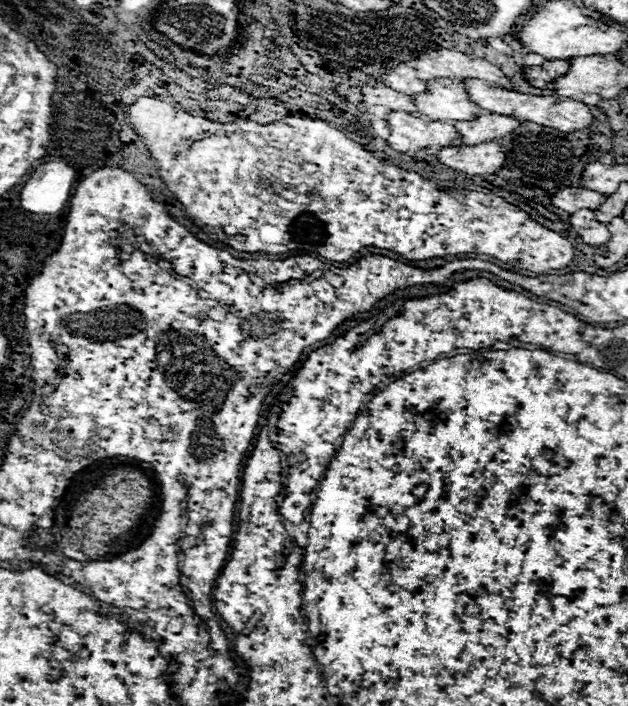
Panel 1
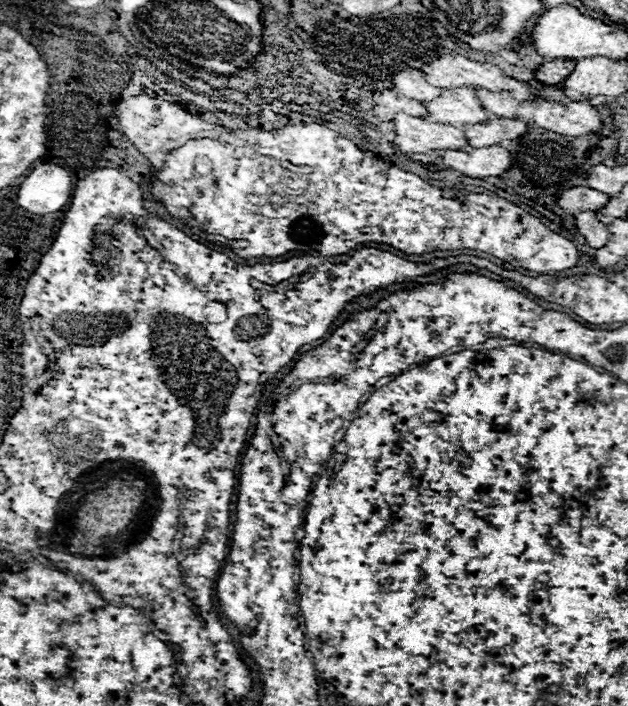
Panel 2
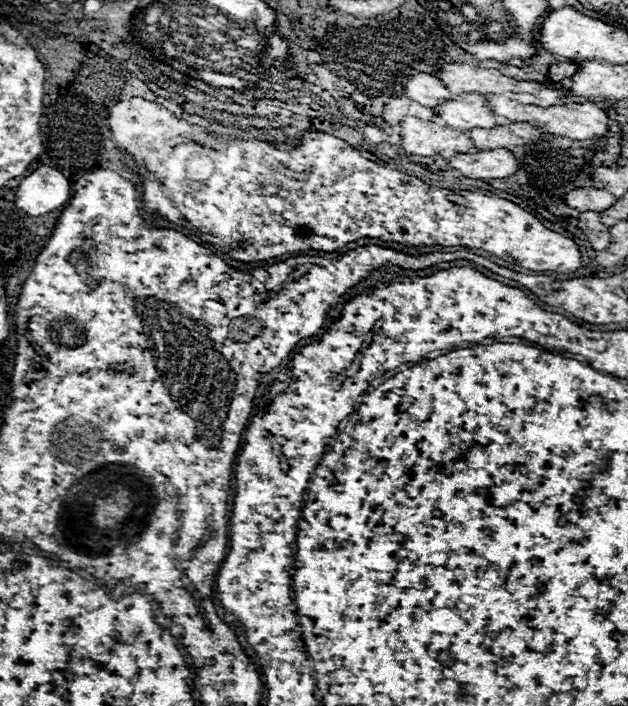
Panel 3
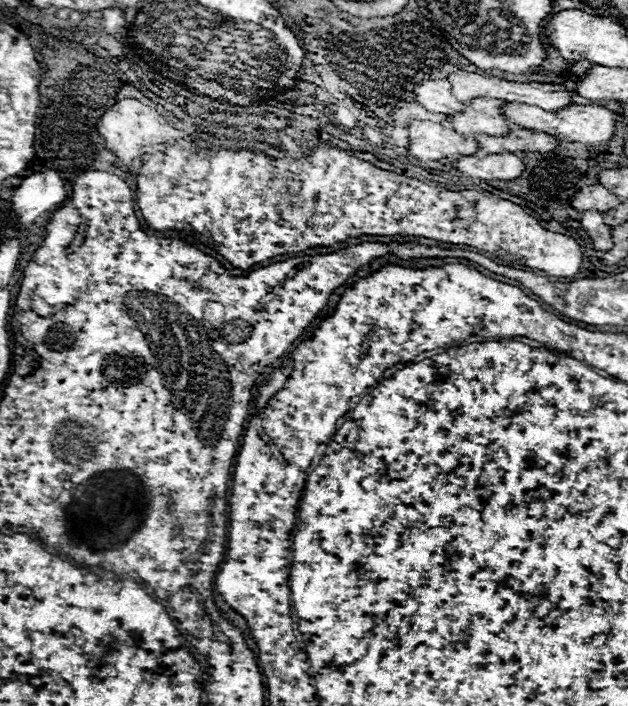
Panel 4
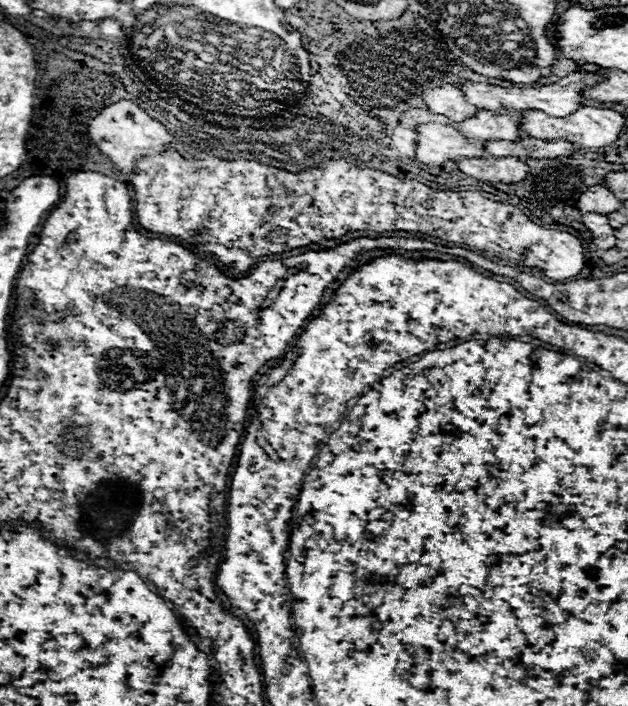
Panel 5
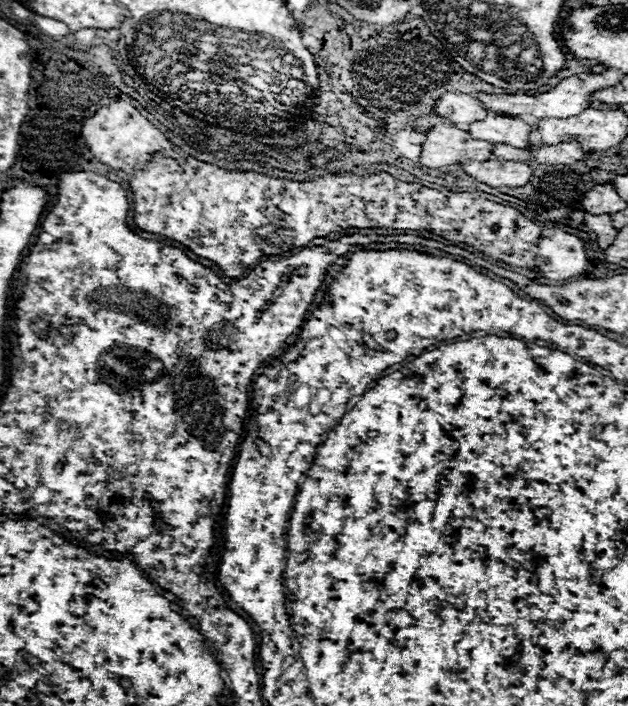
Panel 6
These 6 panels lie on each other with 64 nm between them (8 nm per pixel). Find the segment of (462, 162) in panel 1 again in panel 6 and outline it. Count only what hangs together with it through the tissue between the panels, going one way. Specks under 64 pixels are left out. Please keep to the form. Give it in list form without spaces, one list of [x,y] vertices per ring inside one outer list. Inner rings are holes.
[[[502,160],[462,162],[462,170],[470,174],[474,180],[488,184],[492,188],[500,188],[500,186],[520,188],[526,186],[534,176],[532,168],[524,162],[502,162]]]

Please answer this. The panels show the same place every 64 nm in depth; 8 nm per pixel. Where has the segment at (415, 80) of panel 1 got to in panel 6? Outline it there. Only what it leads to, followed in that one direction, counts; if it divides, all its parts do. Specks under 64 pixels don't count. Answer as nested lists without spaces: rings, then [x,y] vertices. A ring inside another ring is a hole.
[[[446,94],[438,100],[436,110],[442,118],[448,118],[456,126],[468,126],[470,122],[478,122],[486,118],[490,112],[468,94]]]

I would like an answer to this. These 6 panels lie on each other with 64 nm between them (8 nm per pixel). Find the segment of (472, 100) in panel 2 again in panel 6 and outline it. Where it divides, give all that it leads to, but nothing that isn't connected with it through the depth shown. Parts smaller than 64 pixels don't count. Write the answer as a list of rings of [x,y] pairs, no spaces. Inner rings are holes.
[[[488,114],[488,118],[470,124],[468,132],[490,144],[510,144],[514,148],[528,148],[532,126],[528,126],[518,116],[498,116]]]

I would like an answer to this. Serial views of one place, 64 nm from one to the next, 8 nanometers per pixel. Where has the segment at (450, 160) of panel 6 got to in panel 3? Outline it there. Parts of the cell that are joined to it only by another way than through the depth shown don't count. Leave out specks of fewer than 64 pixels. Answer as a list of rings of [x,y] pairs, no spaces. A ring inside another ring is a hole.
[[[406,116],[400,122],[404,132],[402,148],[406,154],[416,156],[444,156],[452,158],[454,154],[468,154],[474,148],[474,142],[464,132],[458,132],[450,126],[440,126],[434,122],[424,122],[420,118]]]

